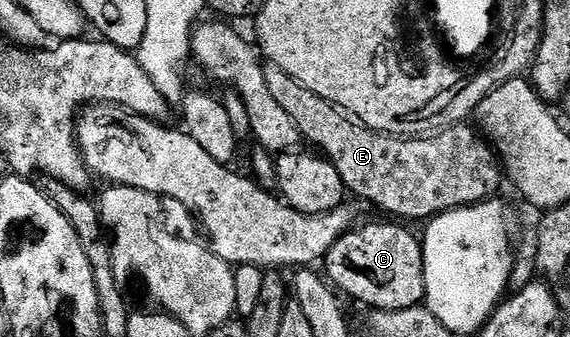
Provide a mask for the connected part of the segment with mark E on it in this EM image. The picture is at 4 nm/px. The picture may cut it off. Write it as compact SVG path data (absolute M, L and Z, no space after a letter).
M270 65L264 66L263 72L265 73L265 81L269 85L269 93L273 93L273 97L277 100L281 109L285 109L285 113L289 113L289 117L293 117L293 125L297 125L300 136L304 140L307 139L312 143L316 152L322 153L327 160L329 160L337 169L337 173L341 173L341 181L344 188L348 192L351 191L356 200L362 201L372 208L380 207L383 211L388 211L388 216L394 217L399 221L408 221L407 219L423 219L422 221L430 221L435 216L452 211L455 207L472 207L475 203L482 203L484 199L490 199L496 194L495 191L499 187L499 175L501 179L501 164L497 158L496 152L493 150L492 144L488 143L483 138L482 134L474 126L471 125L456 125L454 127L445 127L442 131L432 134L430 137L396 137L386 133L373 131L369 127L364 127L362 123L351 118L346 111L341 107L335 106L325 97L321 97L317 93L313 93L309 89L305 89L300 85L296 79L291 79L289 73L285 73L280 67L272 67Z

